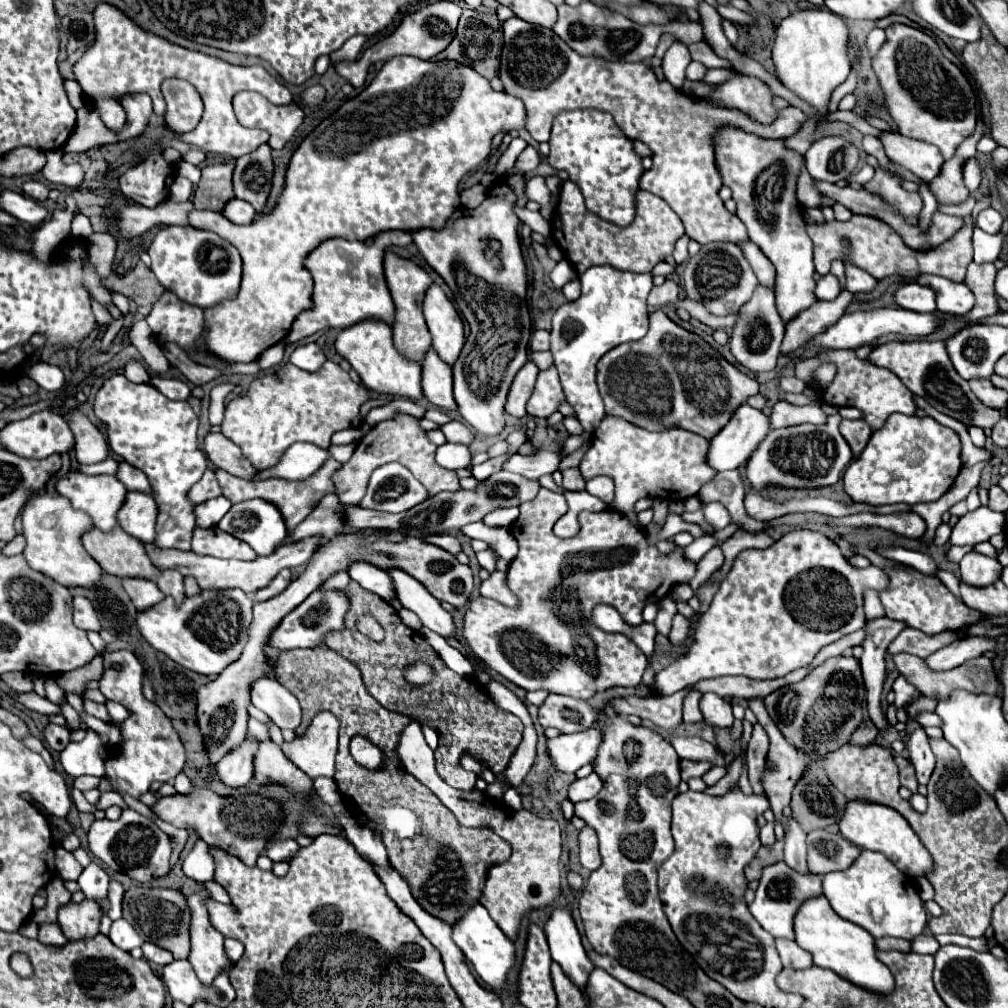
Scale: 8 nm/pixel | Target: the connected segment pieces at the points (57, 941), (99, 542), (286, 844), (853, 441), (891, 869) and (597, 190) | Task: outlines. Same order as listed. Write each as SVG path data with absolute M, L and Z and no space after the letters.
M43 923L39 927L39 937L37 937L43 945L53 945L53 947L63 947L67 943L63 931L59 931L57 923Z
M91 527L81 537L87 553L101 565L103 571L109 571L117 577L143 577L155 581L159 577L159 569L151 563L145 545L129 537L121 527L113 527L111 531L101 531Z
M283 839L283 841L273 841L267 845L265 849L265 855L271 859L271 861L283 861L285 857L291 857L299 851L299 845L293 841L293 839Z
M843 419L841 425L839 425L839 431L847 439L847 443L851 445L855 455L859 455L865 449L865 445L867 445L867 441L871 437L871 427L865 421Z
M863 849L859 859L847 871L827 873L823 877L823 895L839 917L863 927L875 939L901 937L911 941L921 935L927 925L927 913L913 879L901 873L879 851Z
M599 109L561 111L553 121L549 145L549 165L569 173L569 179L581 187L589 211L619 227L627 227L635 219L635 193L645 169L631 139L623 135L609 113Z

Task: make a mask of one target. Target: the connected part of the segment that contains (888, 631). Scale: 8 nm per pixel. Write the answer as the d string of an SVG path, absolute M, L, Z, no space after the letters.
M889 617L869 619L865 623L865 641L861 643L861 669L867 687L867 711L879 729L887 727L887 719L881 711L881 689L885 681L885 653L889 643L905 629L905 623L897 623Z

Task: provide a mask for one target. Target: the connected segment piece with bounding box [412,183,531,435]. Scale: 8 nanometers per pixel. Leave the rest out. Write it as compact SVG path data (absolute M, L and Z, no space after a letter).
M495 185L489 189L487 199L477 209L457 209L443 229L421 229L412 233L415 245L427 263L445 279L453 291L455 303L467 319L471 333L461 349L459 359L453 365L453 397L461 417L483 435L499 435L505 429L505 397L509 393L513 375L529 361L531 339L531 315L527 305L527 265L523 261L518 235L520 220L513 213L515 193L507 185Z

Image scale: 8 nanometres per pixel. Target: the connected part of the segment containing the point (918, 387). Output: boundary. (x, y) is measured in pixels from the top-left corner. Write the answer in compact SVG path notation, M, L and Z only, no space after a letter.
M916 340L883 343L883 345L877 345L871 349L867 361L877 367L885 367L885 369L893 371L913 395L923 397L937 411L943 411L945 415L949 415L965 425L977 425L981 429L987 429L987 427L993 427L1001 417L999 411L989 411L987 407L981 407L981 403L977 403L977 397L973 395L969 385L953 371L953 365L949 361L943 341Z

